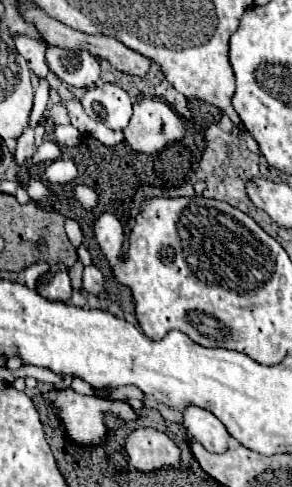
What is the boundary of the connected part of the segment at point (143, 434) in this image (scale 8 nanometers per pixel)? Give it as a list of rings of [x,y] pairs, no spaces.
[[[141,427],[135,429],[125,443],[129,463],[139,471],[157,471],[179,463],[181,449],[161,431]]]

